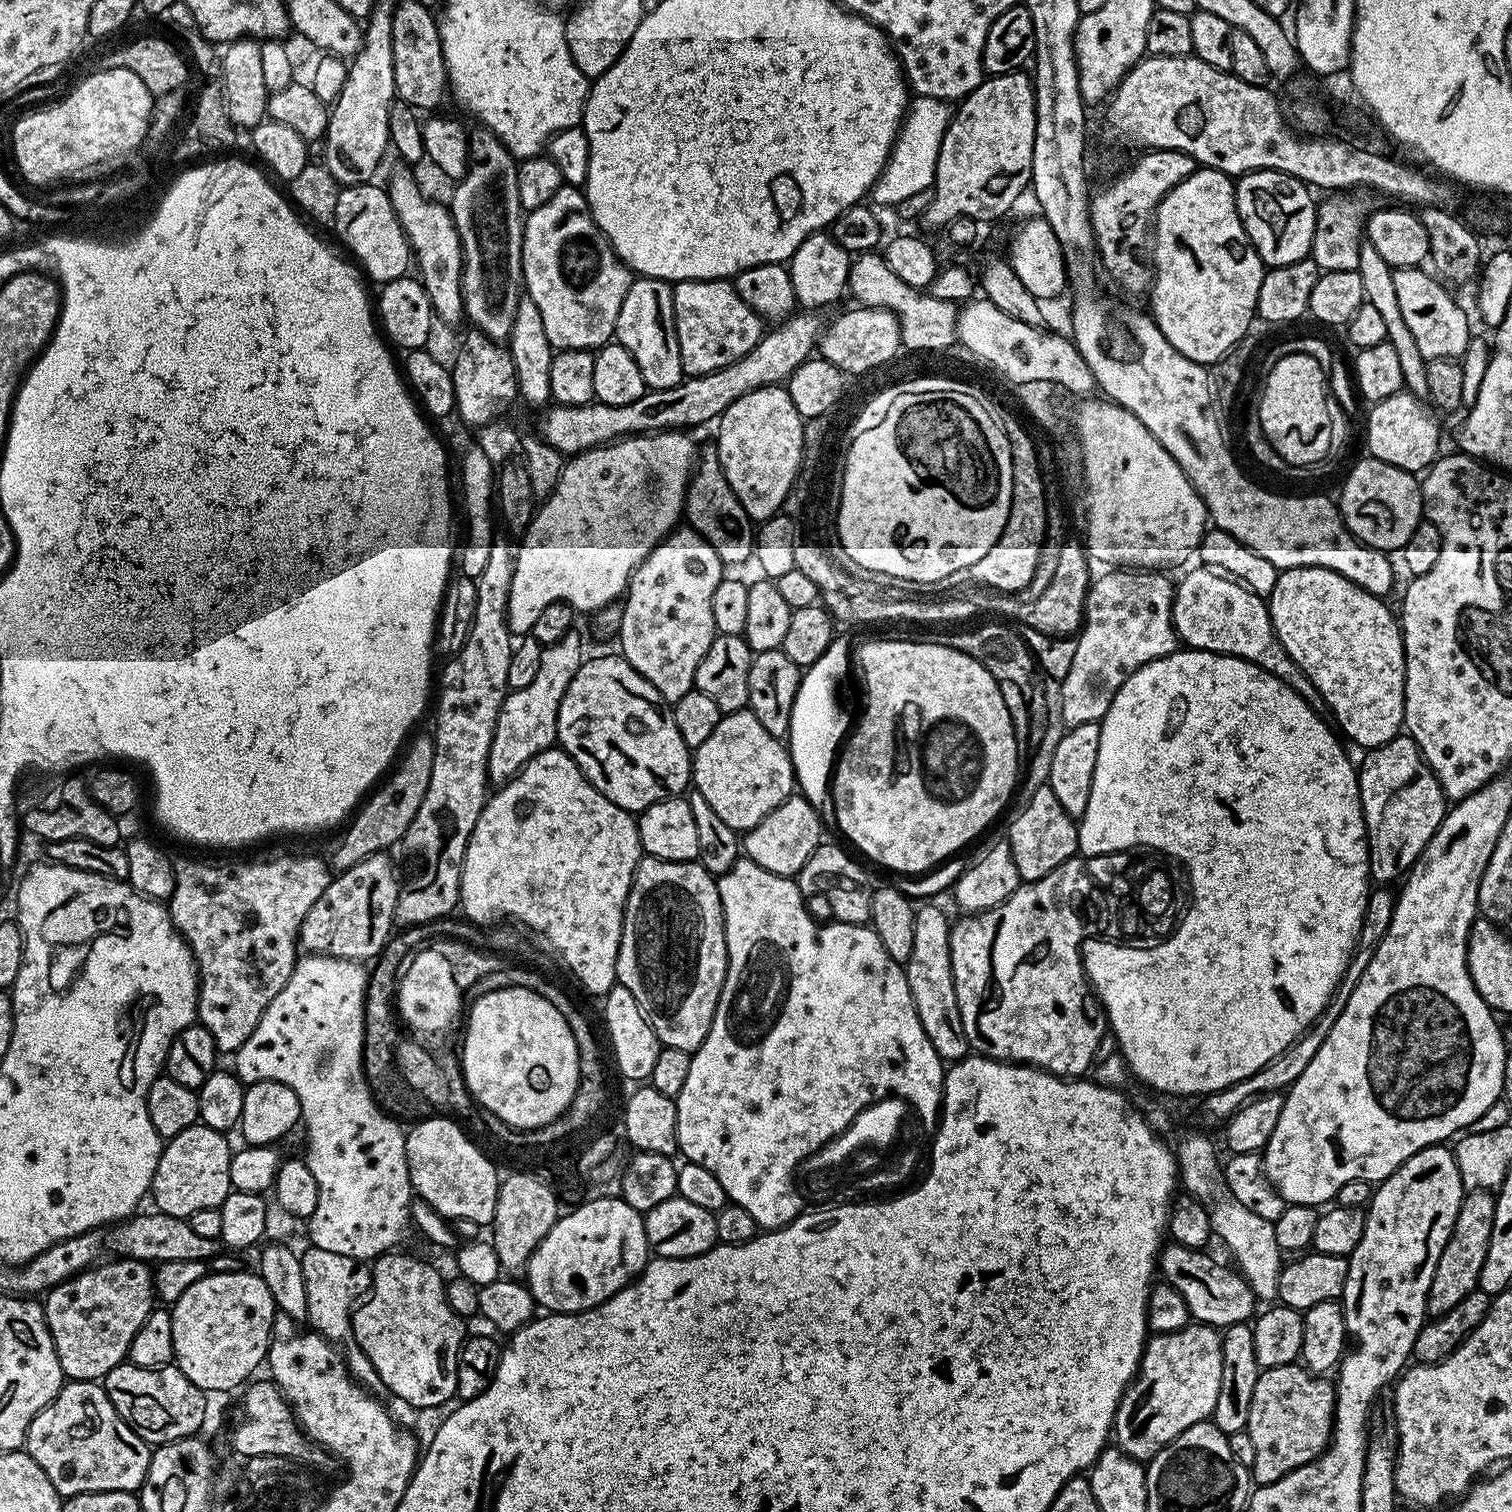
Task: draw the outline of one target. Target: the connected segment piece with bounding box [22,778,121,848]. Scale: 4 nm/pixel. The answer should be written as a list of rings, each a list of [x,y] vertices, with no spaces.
[[[64,778],[57,788],[52,788],[48,792],[48,797],[44,800],[44,809],[41,812],[23,813],[22,824],[29,828],[36,836],[41,836],[44,842],[53,840],[65,840],[66,838],[82,838],[90,842],[98,842],[98,846],[117,847],[120,841],[120,824],[121,821],[117,817],[112,816],[102,806],[98,806],[98,802],[94,802],[94,798],[88,792],[87,783],[82,779],[68,780],[72,778]]]

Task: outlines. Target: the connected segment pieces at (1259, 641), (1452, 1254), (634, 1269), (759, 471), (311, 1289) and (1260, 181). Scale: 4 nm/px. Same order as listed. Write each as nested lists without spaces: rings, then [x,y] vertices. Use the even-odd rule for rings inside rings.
[[[1196,566],[1175,585],[1172,593],[1172,625],[1179,643],[1198,652],[1221,652],[1257,664],[1262,670],[1285,680],[1303,700],[1317,710],[1325,707],[1322,694],[1290,658],[1276,636],[1265,597],[1254,594],[1239,580],[1207,566]]]
[[[1465,1191],[1464,1201],[1460,1203],[1458,1210],[1458,1218],[1454,1222],[1454,1230],[1438,1258],[1438,1266],[1430,1282],[1426,1309],[1429,1317],[1435,1318],[1454,1310],[1454,1306],[1458,1306],[1458,1302],[1462,1302],[1466,1294],[1477,1291],[1482,1262],[1486,1262],[1486,1250],[1490,1246],[1490,1234],[1494,1230],[1495,1209],[1496,1198],[1491,1191]]]
[[[615,1195],[588,1198],[585,1204],[578,1205],[573,1212],[567,1212],[557,1219],[546,1238],[542,1238],[542,1242],[528,1259],[526,1269],[526,1285],[532,1292],[535,1303],[552,1314],[587,1312],[598,1307],[603,1300],[609,1300],[614,1293],[621,1292],[627,1284],[631,1284],[644,1271],[650,1259],[643,1215],[623,1198]]]
[[[787,387],[755,388],[750,394],[738,398],[719,416],[720,433],[716,436],[714,451],[720,456],[720,465],[746,514],[753,522],[763,522],[777,515],[783,509],[794,485],[797,483],[796,471],[804,460],[805,421],[798,414],[790,398]]]
[[[309,1245],[301,1251],[302,1274],[306,1281],[307,1325],[333,1344],[341,1347],[349,1375],[362,1383],[377,1399],[389,1397],[388,1387],[381,1382],[364,1351],[353,1337],[352,1314],[356,1303],[365,1297],[372,1287],[371,1267],[363,1261],[348,1258],[344,1254],[331,1253]]]
[[[1262,170],[1261,172],[1247,172],[1245,176],[1235,181],[1236,185],[1236,209],[1240,215],[1242,226],[1254,246],[1254,250],[1260,255],[1268,268],[1286,266],[1290,262],[1309,259],[1314,238],[1314,226],[1316,225],[1317,201],[1312,201],[1313,189],[1303,184],[1298,178],[1290,174],[1282,174],[1278,170]]]

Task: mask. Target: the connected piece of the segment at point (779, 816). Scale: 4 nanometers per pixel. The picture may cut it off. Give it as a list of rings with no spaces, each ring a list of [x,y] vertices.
[[[793,794],[782,806],[778,806],[758,826],[754,826],[742,836],[742,852],[747,859],[754,861],[762,870],[770,870],[779,876],[795,877],[802,866],[822,843],[820,836],[822,817],[809,800],[803,795]]]

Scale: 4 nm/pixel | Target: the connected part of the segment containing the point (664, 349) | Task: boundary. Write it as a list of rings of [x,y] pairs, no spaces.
[[[633,279],[630,290],[622,302],[622,310],[618,310],[615,343],[623,346],[630,358],[638,362],[638,370],[642,370],[644,387],[648,390],[666,390],[670,386],[678,386],[681,380],[685,379],[676,337],[672,289],[673,285],[667,280]]]

